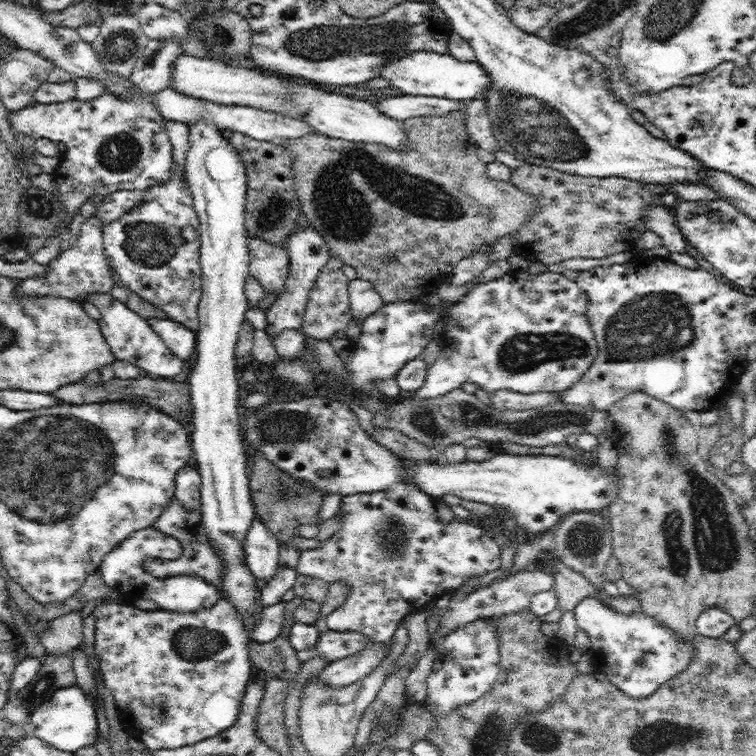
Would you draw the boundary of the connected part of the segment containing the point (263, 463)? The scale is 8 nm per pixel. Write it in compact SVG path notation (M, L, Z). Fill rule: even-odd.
M252 452L249 459L254 461L250 479L251 497L255 506L257 518L270 529L278 540L278 544L294 545L292 536L299 536L301 524L320 525L318 512L326 494L311 484L281 471L272 461L268 460L261 452Z

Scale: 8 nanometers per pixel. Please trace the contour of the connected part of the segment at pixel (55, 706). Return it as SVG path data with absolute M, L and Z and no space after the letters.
M76 685L54 691L46 702L35 708L31 714L30 724L34 728L34 736L44 743L74 754L80 748L94 747L99 736L94 702L88 699L84 691Z

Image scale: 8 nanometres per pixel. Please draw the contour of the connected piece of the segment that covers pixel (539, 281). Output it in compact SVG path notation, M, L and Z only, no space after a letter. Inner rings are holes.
M509 271L504 276L493 279L491 281L481 283L479 285L473 286L459 301L454 303L454 306L449 310L449 312L444 317L446 321L446 331L445 337L446 346L441 348L440 356L434 361L432 366L428 367L427 375L424 384L414 390L414 393L404 395L408 400L430 400L436 398L437 396L446 394L452 390L460 389L460 386L464 382L472 382L472 384L477 384L480 389L488 391L491 393L496 390L512 390L518 391L522 394L532 394L534 392L562 392L564 388L570 388L572 384L576 384L580 378L584 376L584 372L590 368L591 364L594 364L596 356L598 356L598 343L594 338L594 333L592 332L592 327L588 323L587 314L587 304L588 299L585 292L580 289L576 281L568 279L563 274L554 274L554 272L544 272L544 274L530 274L530 272Z

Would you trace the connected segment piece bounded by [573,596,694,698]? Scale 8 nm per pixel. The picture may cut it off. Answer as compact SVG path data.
M594 596L582 600L576 605L573 612L578 629L588 633L588 637L590 637L590 653L594 656L592 663L595 671L605 674L612 685L632 698L648 698L662 684L668 683L668 680L672 680L674 676L684 672L688 668L688 664L692 662L694 642L680 641L676 633L646 615L642 610L634 613L620 613L616 609L604 605Z

